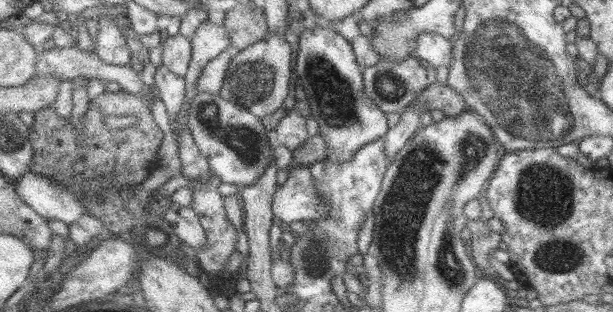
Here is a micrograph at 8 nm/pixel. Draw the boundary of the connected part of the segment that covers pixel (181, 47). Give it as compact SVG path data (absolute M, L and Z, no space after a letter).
M175 35L168 37L161 46L163 67L177 76L184 77L191 59L191 42L188 37Z

